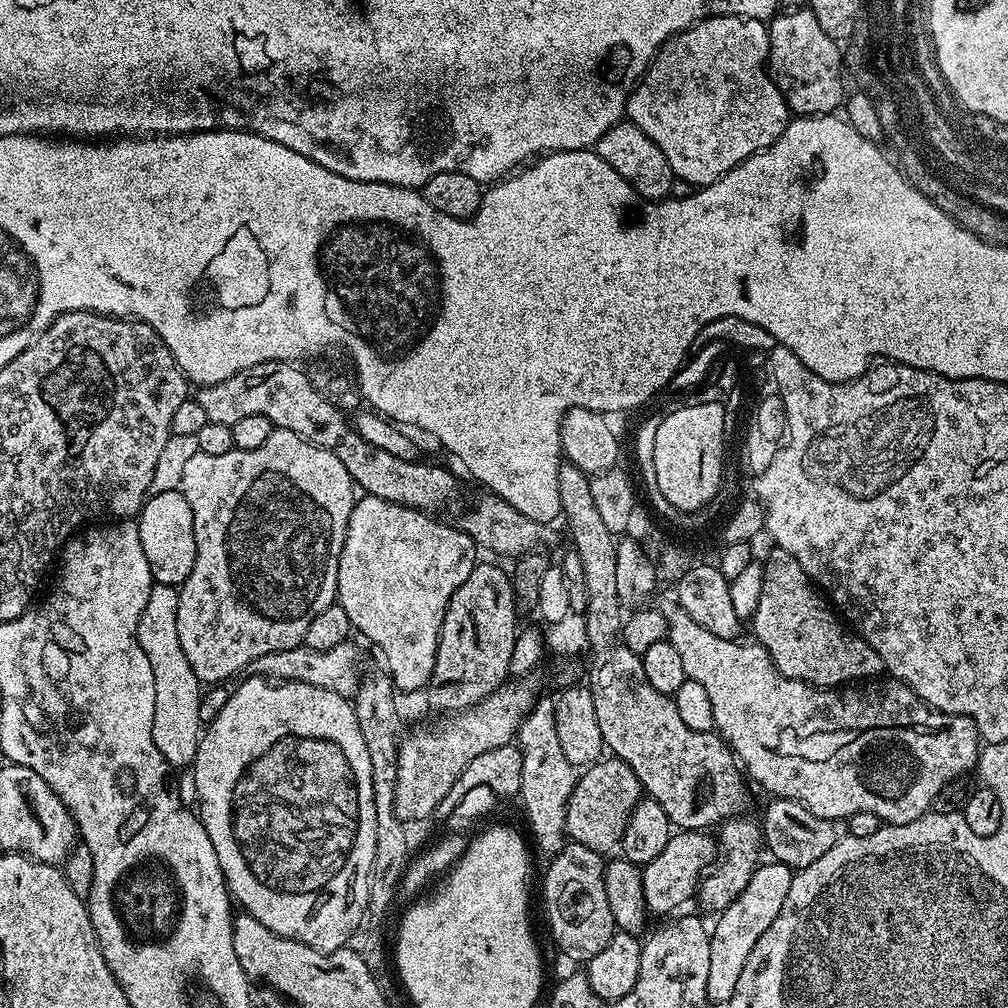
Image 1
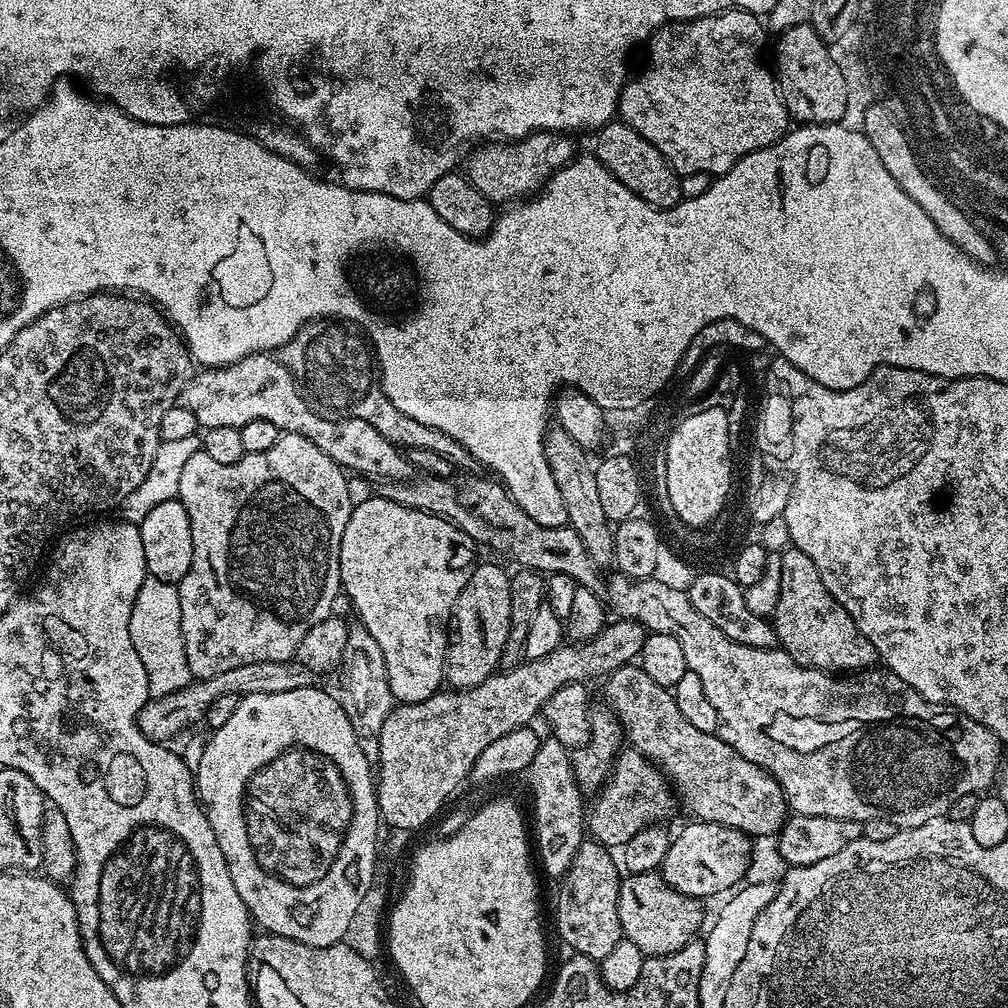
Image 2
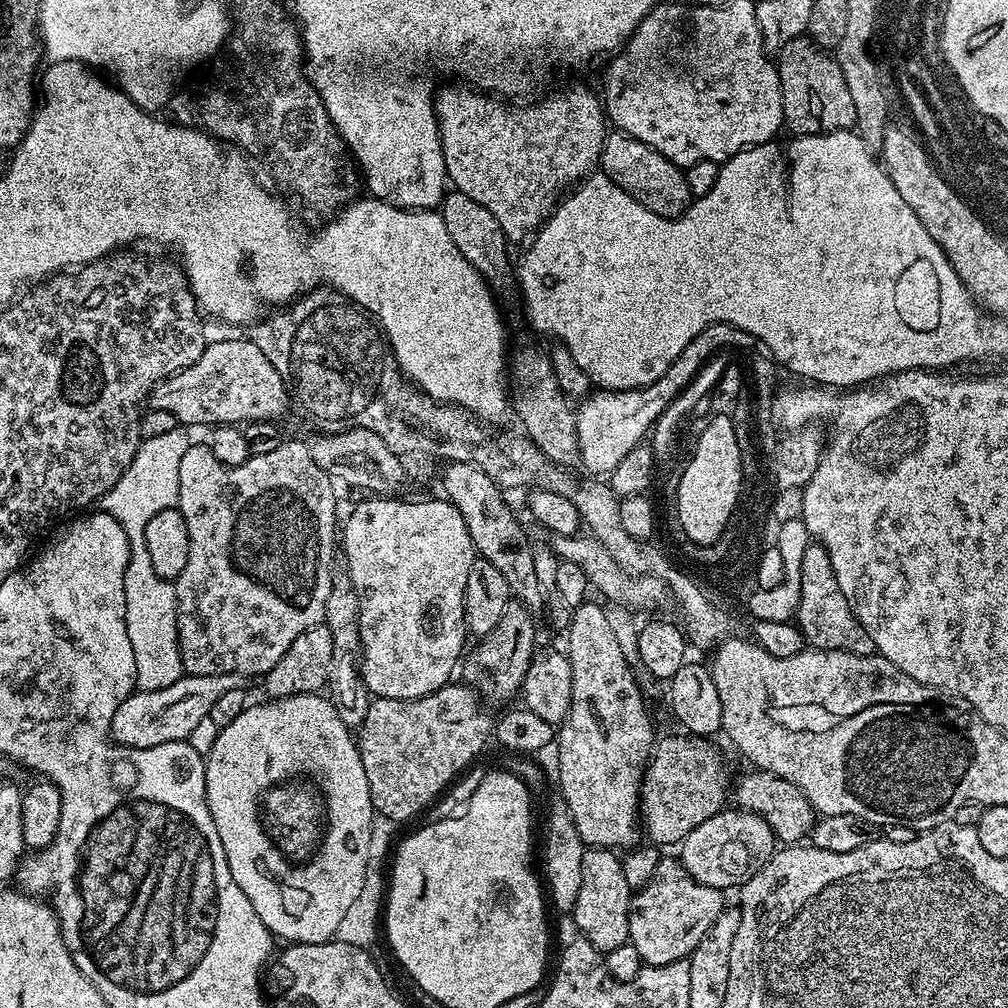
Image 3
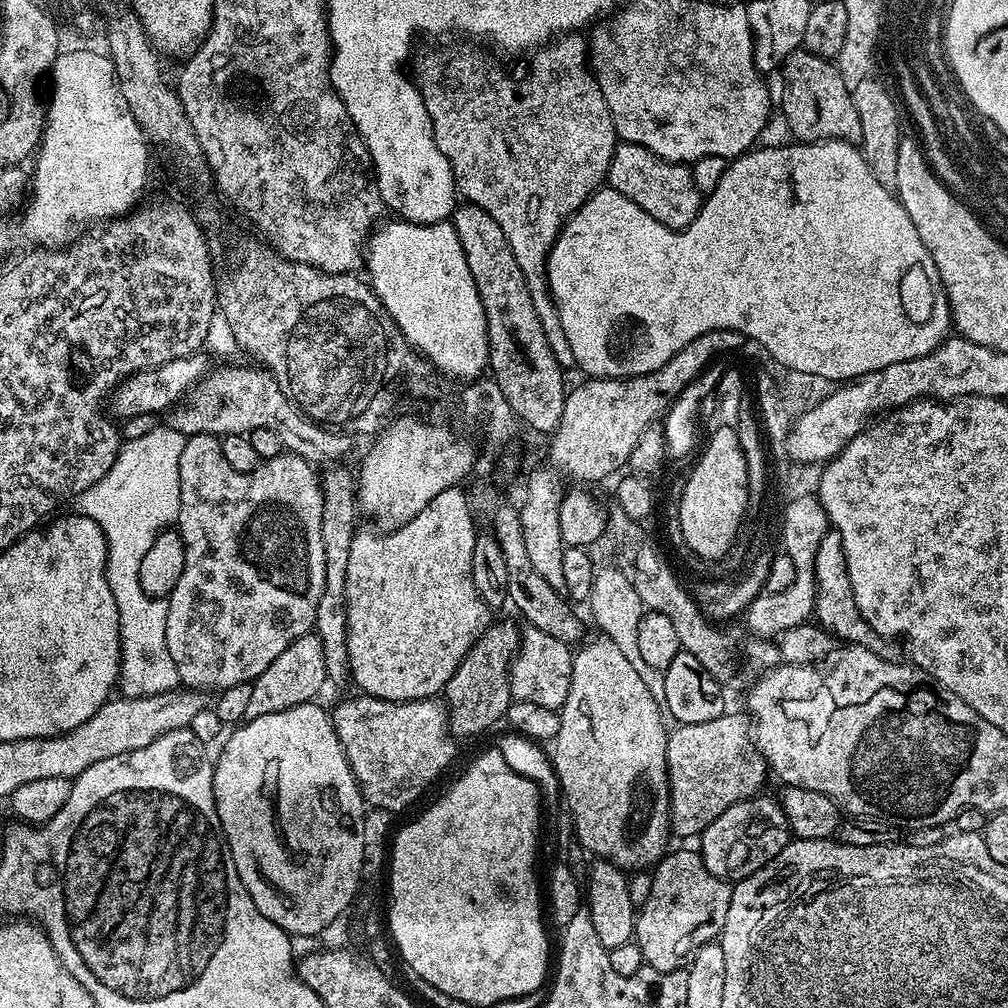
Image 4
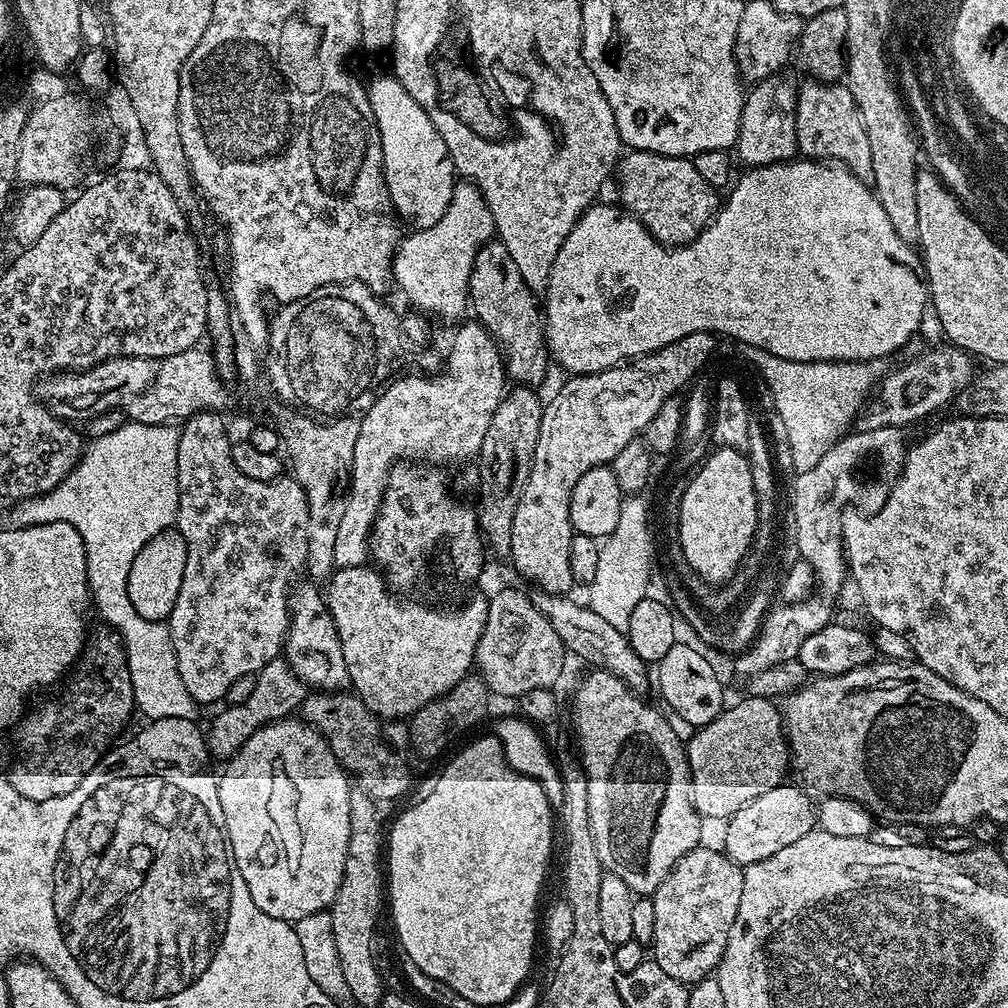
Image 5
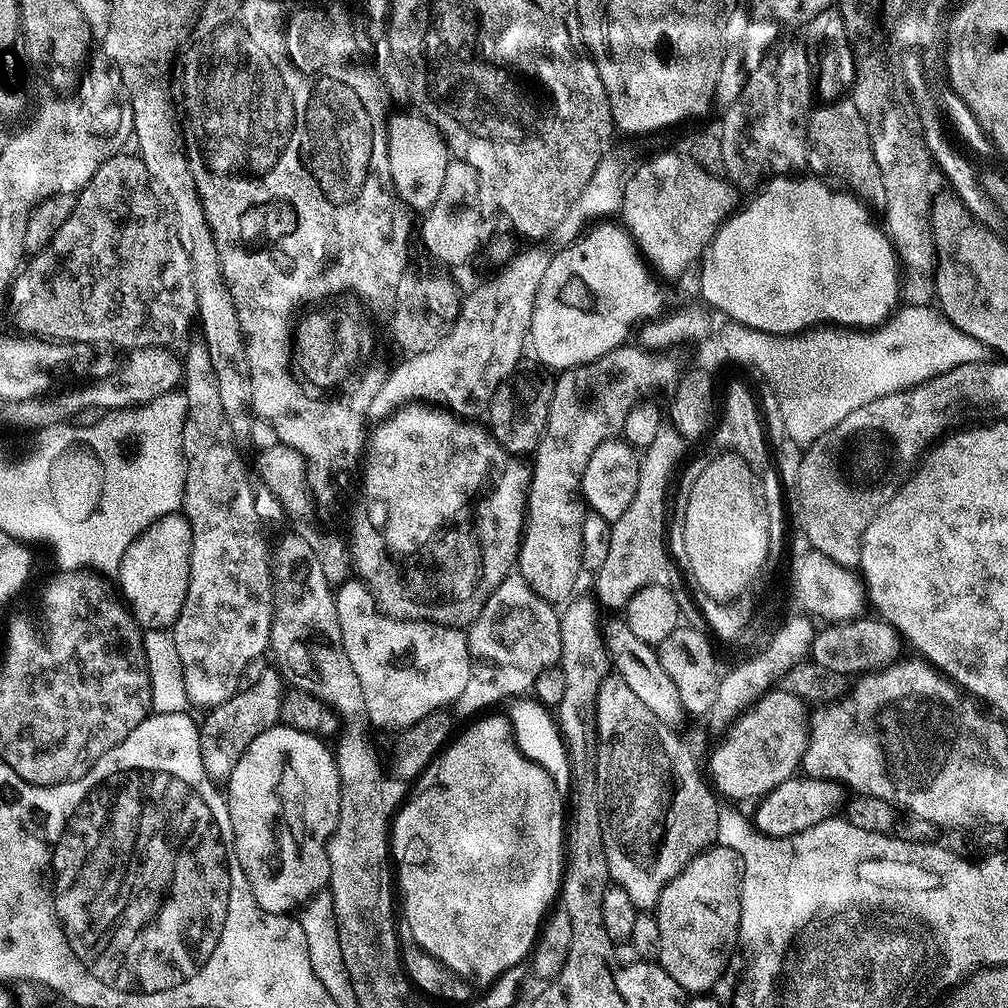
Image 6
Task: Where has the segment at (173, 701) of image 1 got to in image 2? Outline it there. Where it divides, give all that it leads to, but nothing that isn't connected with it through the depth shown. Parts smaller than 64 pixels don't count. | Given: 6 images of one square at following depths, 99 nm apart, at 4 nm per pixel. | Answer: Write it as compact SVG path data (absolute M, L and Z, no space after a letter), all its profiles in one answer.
M145 575L130 614L130 642L134 642L142 670L146 670L149 697L174 694L193 683L194 677L186 662L186 646L182 642L182 606L177 585Z

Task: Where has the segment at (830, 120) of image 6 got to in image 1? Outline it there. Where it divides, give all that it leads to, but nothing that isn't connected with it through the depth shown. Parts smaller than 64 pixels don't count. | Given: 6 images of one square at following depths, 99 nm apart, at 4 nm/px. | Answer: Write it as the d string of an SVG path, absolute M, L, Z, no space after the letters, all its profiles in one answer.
M811 8L784 10L771 17L768 24L768 71L772 73L772 81L784 95L789 113L801 116L826 116L837 111L836 107L846 100L846 87L843 74L840 72L840 56L838 46L831 40L830 34L822 30L818 18L814 18Z

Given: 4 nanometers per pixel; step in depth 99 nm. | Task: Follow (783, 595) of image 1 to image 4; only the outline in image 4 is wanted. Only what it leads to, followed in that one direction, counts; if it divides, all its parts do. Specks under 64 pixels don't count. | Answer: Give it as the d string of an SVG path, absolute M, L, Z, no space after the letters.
M836 531L825 532L822 542L818 542L818 554L814 558L814 566L816 567L815 623L845 645L865 648L878 654L878 658L883 660L899 661L902 656L901 645L887 636L878 634L878 630L874 630L874 626L870 626L870 622L862 618L862 610L858 610L858 602L854 602L854 590L850 586L850 574L846 566L846 554L842 550L842 538Z

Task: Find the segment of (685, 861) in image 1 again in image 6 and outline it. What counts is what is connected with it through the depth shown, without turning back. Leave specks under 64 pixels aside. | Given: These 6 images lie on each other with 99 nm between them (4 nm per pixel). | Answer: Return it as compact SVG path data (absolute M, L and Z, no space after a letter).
M797 775L779 784L773 792L768 793L755 805L756 831L771 837L796 836L802 830L810 830L810 826L818 826L818 822L839 817L846 804L844 794L845 786L836 784L833 780L813 780L810 776Z

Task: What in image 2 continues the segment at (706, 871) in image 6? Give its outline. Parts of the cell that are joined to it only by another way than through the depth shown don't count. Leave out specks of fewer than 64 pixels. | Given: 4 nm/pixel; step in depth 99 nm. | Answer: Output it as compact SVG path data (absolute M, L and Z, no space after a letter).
M659 871L633 872L620 881L618 890L618 918L623 939L634 942L645 957L659 958L677 952L697 939L704 908L699 899L674 890Z

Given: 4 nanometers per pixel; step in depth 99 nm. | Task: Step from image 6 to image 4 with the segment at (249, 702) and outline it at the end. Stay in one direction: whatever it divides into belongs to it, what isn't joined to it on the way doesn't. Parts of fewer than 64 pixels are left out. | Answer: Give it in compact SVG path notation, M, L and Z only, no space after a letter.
M310 631L302 638L290 642L266 670L262 670L259 678L252 681L250 703L246 706L248 720L258 718L262 714L270 714L278 710L290 710L299 704L311 704L316 695L323 690L328 680L326 674L326 658L322 658L322 642L315 631Z

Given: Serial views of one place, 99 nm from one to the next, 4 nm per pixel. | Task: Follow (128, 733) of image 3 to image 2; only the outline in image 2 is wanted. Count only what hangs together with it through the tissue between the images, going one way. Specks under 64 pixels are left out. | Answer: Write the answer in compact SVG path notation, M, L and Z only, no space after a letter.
M250 662L250 666L234 666L234 670L222 670L222 674L214 674L214 678L193 682L174 694L166 694L149 699L140 712L138 721L142 734L157 742L172 742L179 732L187 730L207 717L210 702L214 698L222 698L222 694L249 696L250 694L286 694L286 690L295 688L311 688L314 684L314 673L299 662Z

